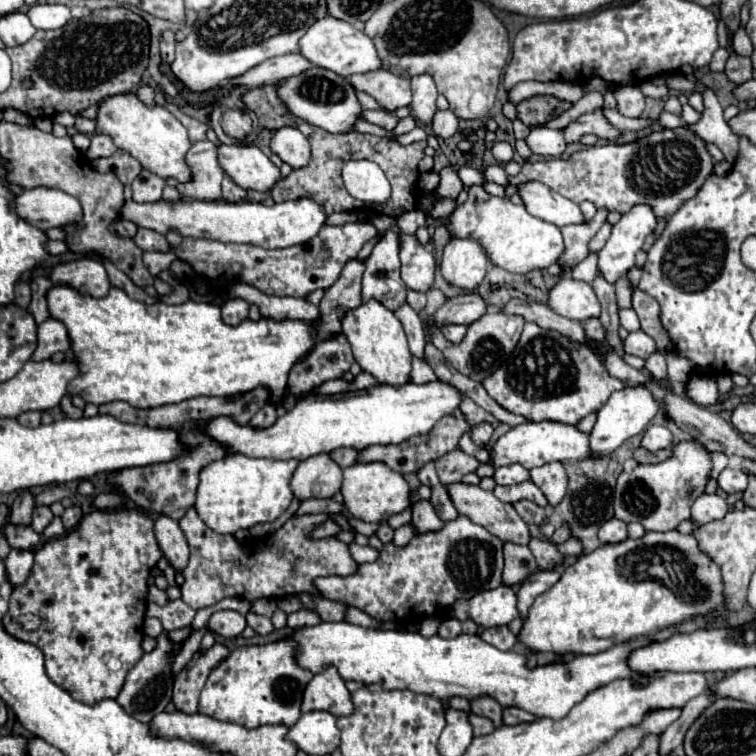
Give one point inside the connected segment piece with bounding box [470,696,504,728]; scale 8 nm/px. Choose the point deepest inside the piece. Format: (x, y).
(485, 706)

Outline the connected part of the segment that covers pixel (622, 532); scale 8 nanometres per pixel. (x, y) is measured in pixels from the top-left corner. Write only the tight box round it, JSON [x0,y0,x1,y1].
[598,518,628,544]

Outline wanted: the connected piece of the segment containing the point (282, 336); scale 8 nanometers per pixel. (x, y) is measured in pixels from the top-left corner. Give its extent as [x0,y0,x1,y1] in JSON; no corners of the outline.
[46,284,316,408]

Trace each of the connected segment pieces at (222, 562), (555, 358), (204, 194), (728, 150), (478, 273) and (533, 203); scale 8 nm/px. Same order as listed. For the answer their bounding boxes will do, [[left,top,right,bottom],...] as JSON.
[[180,508,358,610],[482,322,624,424],[176,140,224,200],[686,90,738,164],[440,238,488,290],[516,180,584,226]]

